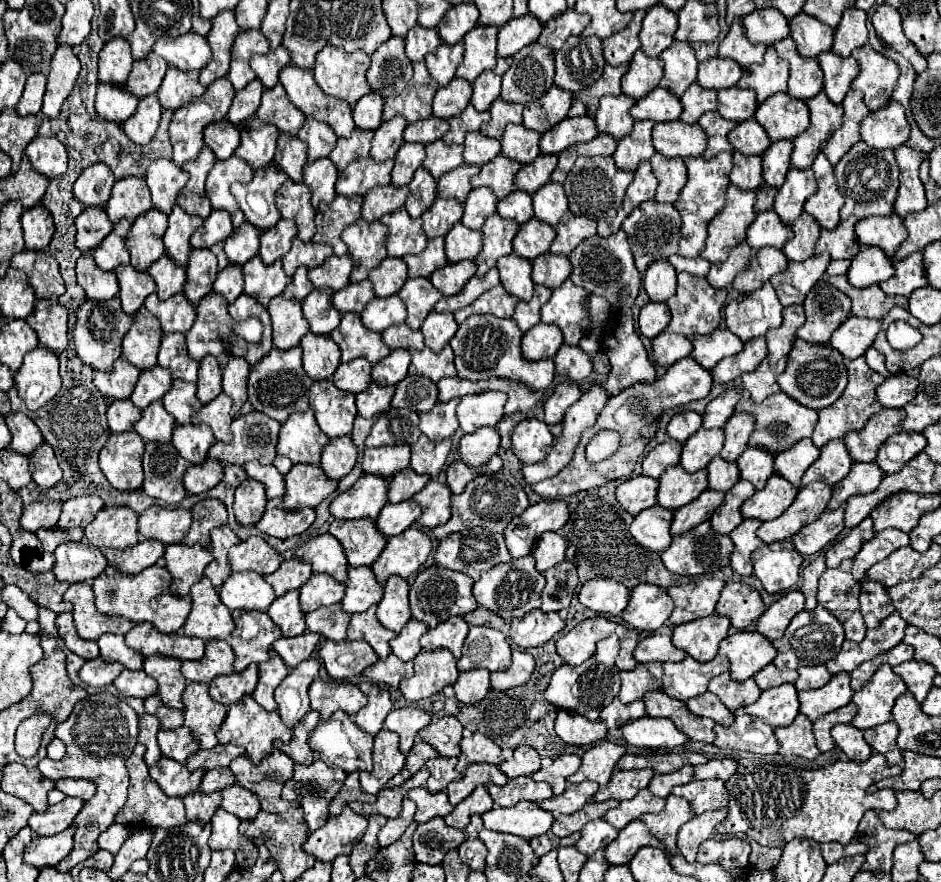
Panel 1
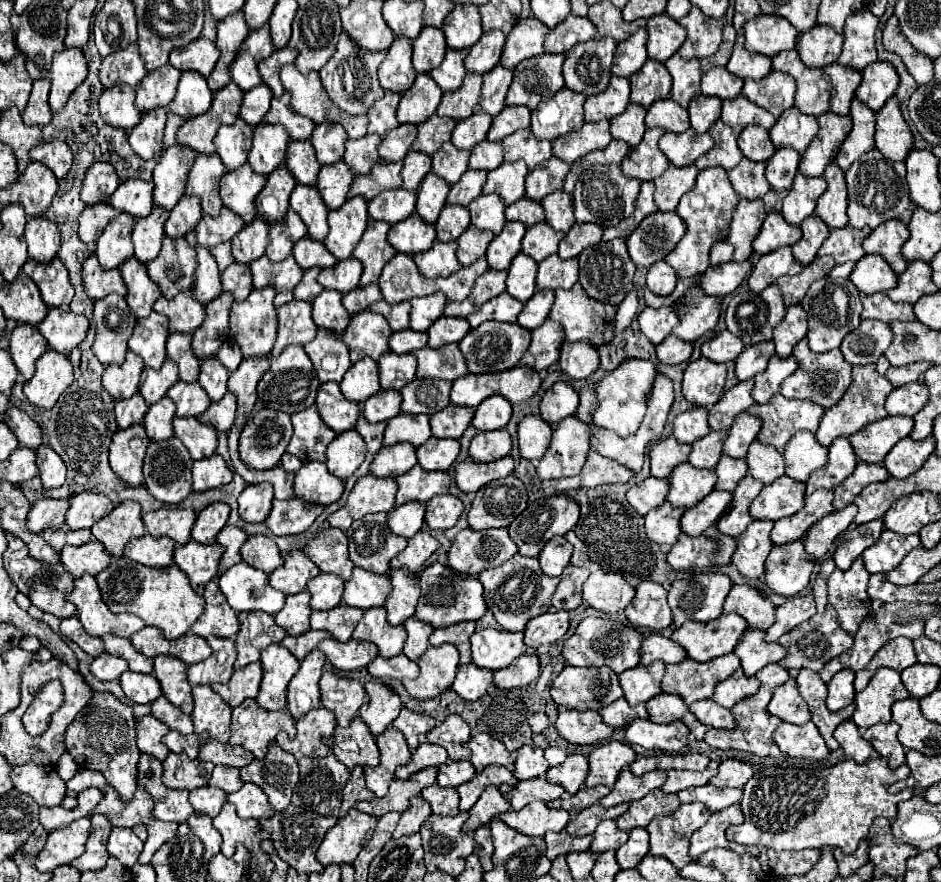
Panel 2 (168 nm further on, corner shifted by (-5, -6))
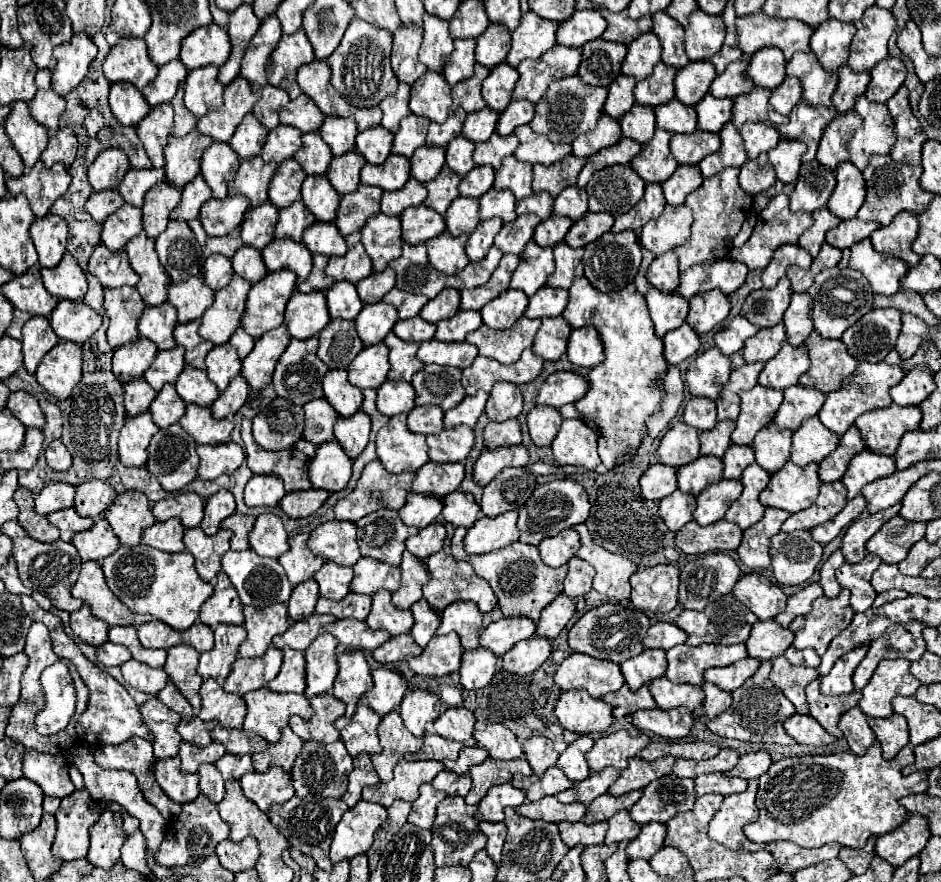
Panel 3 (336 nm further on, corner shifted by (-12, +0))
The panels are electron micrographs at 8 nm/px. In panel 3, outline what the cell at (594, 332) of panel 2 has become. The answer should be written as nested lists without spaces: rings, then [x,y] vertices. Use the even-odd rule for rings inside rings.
[[[578,277],[570,291],[570,301],[568,307],[564,309],[562,317],[576,327],[586,327],[586,325],[594,325],[604,341],[605,359],[600,365],[597,365],[588,373],[588,383],[590,389],[586,393],[586,397],[582,397],[576,403],[576,409],[582,415],[582,421],[586,421],[586,425],[592,427],[592,431],[598,435],[598,455],[602,459],[602,463],[608,469],[616,469],[616,455],[626,451],[626,449],[638,449],[644,441],[644,437],[648,435],[646,431],[646,419],[660,409],[660,389],[656,389],[652,383],[656,379],[660,379],[666,371],[666,359],[662,357],[662,341],[654,335],[652,329],[652,321],[648,315],[648,307],[644,297],[636,291],[636,285],[626,285],[622,291],[614,291],[614,293],[602,293],[598,289],[594,289],[590,285],[590,281],[586,277]]]

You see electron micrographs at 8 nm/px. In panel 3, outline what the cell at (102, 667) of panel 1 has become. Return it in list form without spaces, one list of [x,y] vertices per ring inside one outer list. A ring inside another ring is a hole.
[[[106,641],[104,645],[100,645],[96,649],[96,657],[104,667],[114,667],[114,665],[122,665],[124,661],[130,659],[130,651],[124,645],[116,645]]]

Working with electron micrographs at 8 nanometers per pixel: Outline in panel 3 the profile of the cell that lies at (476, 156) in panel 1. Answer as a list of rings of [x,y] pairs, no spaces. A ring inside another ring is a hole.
[[[492,133],[492,137],[484,143],[476,143],[474,149],[474,163],[476,165],[492,165],[494,169],[500,169],[500,161],[506,155],[512,155],[516,151],[518,139],[516,135],[508,135],[508,137],[500,137],[498,133]]]

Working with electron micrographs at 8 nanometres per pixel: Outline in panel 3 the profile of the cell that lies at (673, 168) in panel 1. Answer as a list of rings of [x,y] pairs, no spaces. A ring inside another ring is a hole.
[[[680,165],[668,181],[662,183],[664,197],[670,205],[680,205],[684,203],[686,195],[696,191],[704,183],[704,177],[698,167],[694,165]]]

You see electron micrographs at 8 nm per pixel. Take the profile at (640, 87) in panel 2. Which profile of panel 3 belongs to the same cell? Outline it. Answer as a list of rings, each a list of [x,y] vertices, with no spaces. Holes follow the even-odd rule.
[[[658,63],[650,77],[636,83],[636,89],[634,89],[636,103],[658,107],[658,105],[672,101],[674,99],[674,75],[676,71],[672,71],[668,65]]]

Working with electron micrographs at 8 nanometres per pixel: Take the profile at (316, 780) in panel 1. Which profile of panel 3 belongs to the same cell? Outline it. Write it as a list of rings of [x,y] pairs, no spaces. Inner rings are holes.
[[[306,741],[300,751],[300,757],[296,757],[292,765],[292,783],[298,797],[306,797],[310,793],[320,797],[342,797],[348,785],[350,771],[352,771],[352,757],[348,755],[342,741],[336,741],[330,745]]]

